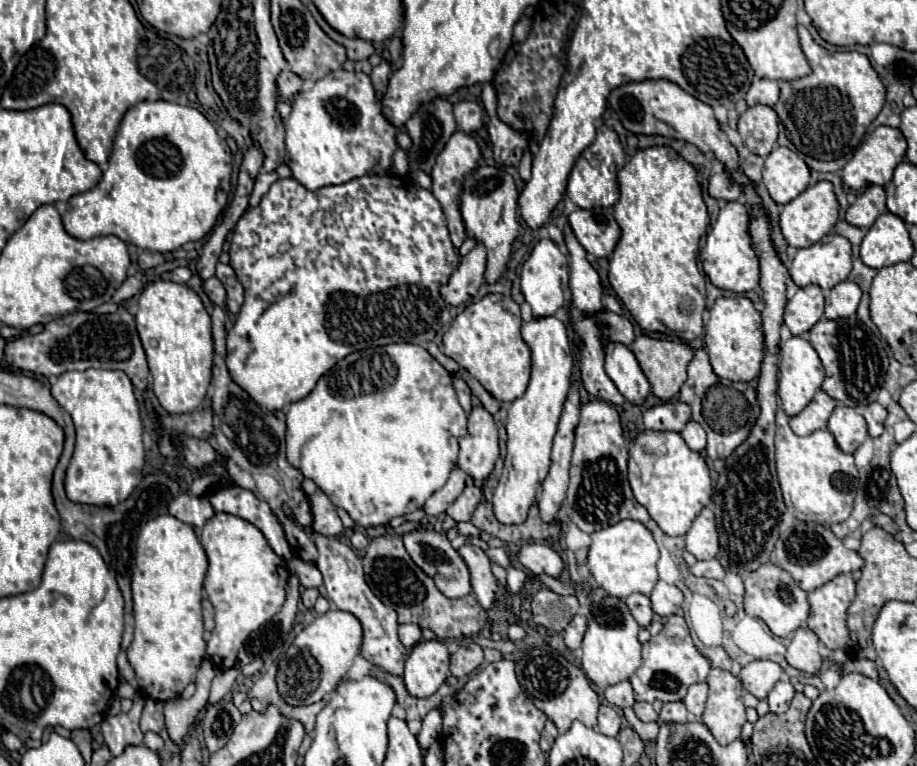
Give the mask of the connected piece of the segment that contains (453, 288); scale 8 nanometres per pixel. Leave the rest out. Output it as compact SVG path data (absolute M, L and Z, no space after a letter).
M476 244L466 256L460 258L456 272L450 276L450 282L442 286L442 296L448 304L458 306L476 296L478 288L484 284L486 270L486 248Z

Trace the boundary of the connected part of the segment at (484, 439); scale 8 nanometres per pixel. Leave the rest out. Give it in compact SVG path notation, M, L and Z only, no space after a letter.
M482 406L472 408L468 416L468 436L460 440L458 468L476 482L482 482L490 476L498 454L498 432L490 412Z

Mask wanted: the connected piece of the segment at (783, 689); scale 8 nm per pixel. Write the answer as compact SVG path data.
M780 680L768 694L770 712L774 712L774 714L786 712L790 702L792 702L792 696L794 696L794 688L792 688L790 680Z

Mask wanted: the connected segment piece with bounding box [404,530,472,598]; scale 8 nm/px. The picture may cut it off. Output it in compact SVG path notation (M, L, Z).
M428 530L428 532L412 532L412 534L406 534L404 536L404 546L410 554L410 558L428 574L434 578L438 590L448 596L448 598L462 598L462 596L468 596L472 592L472 586L470 586L470 572L468 572L468 566L464 562L464 558L450 546L446 534L438 534L434 530Z

